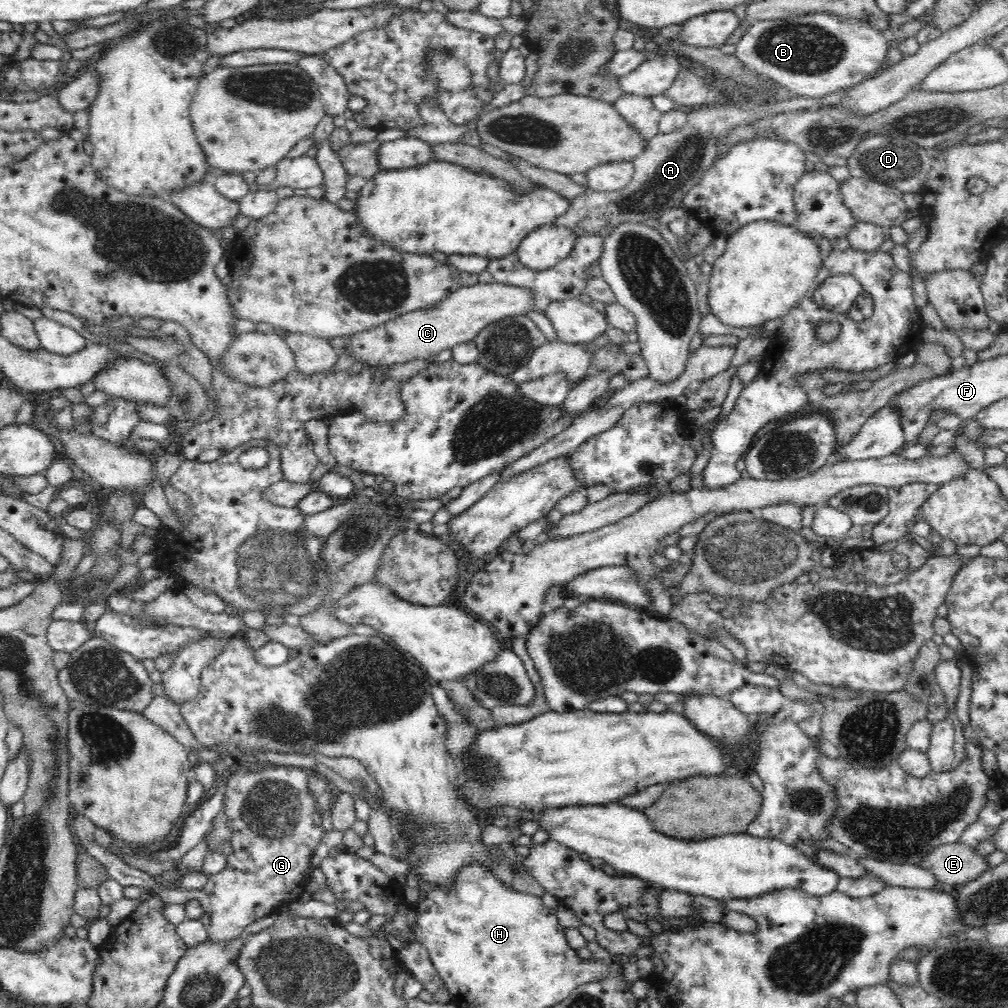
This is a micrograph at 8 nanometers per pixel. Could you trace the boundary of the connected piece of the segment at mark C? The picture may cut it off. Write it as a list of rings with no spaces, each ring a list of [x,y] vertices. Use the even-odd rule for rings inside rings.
[[[498,282],[461,286],[457,292],[434,307],[406,312],[382,327],[349,337],[350,342],[345,349],[352,351],[356,360],[370,367],[424,360],[436,356],[442,350],[452,350],[458,344],[474,341],[490,324],[511,318],[510,316],[526,315],[533,310],[534,304],[535,295],[520,286],[508,286]]]

